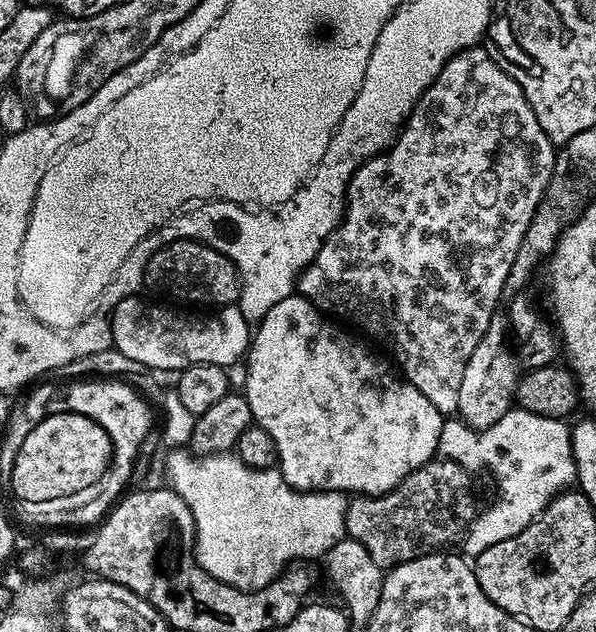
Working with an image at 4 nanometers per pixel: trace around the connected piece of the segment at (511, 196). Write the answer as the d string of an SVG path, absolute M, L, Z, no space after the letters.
M474 45L448 59L440 70L440 75L417 100L412 113L408 115L400 133L396 135L395 142L383 154L376 154L354 172L346 191L346 205L340 225L324 241L312 263L300 273L298 279L300 297L313 302L325 315L335 316L337 319L345 318L340 320L345 323L353 322L348 323L353 327L361 326L369 339L377 338L396 357L395 365L399 373L407 378L410 384L414 384L414 388L418 388L418 392L422 392L422 396L426 396L426 400L430 400L430 404L434 404L434 408L438 408L438 412L445 416L456 414L458 388L462 388L466 360L470 360L474 348L478 348L478 340L486 336L486 328L490 328L492 319L497 317L496 305L500 302L500 294L505 293L504 285L510 276L514 256L518 256L522 236L526 236L526 228L530 228L534 212L552 178L552 169L558 153L557 147L548 139L546 132L542 132L520 85L493 60L487 49L480 49L479 45Z

